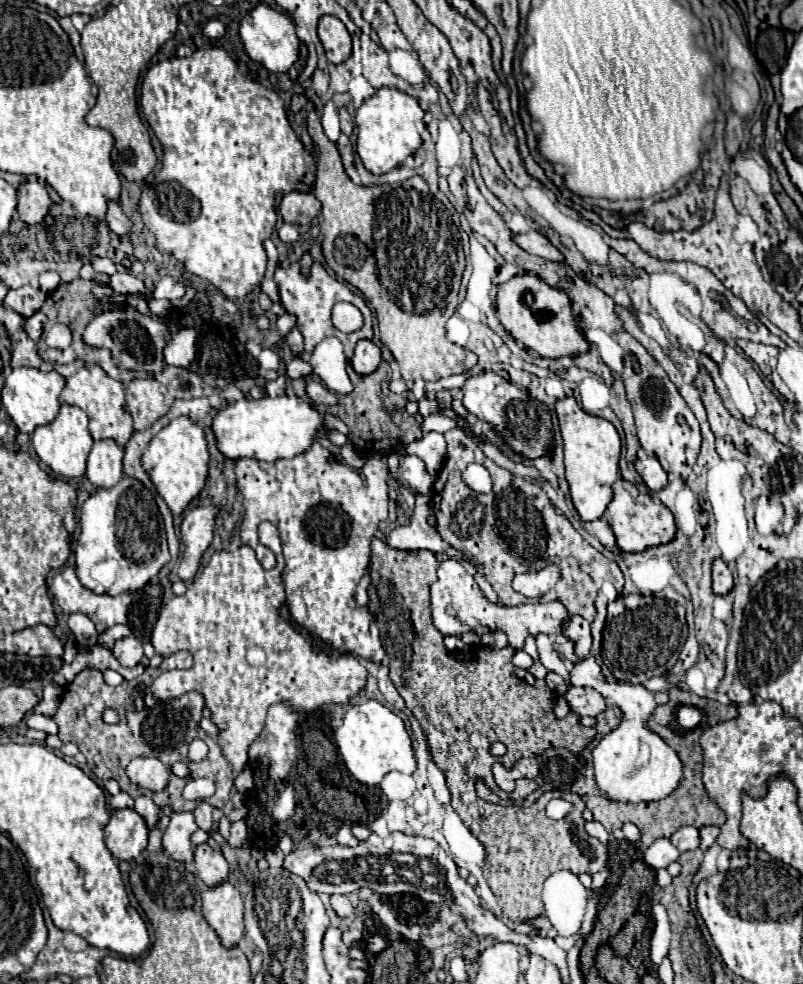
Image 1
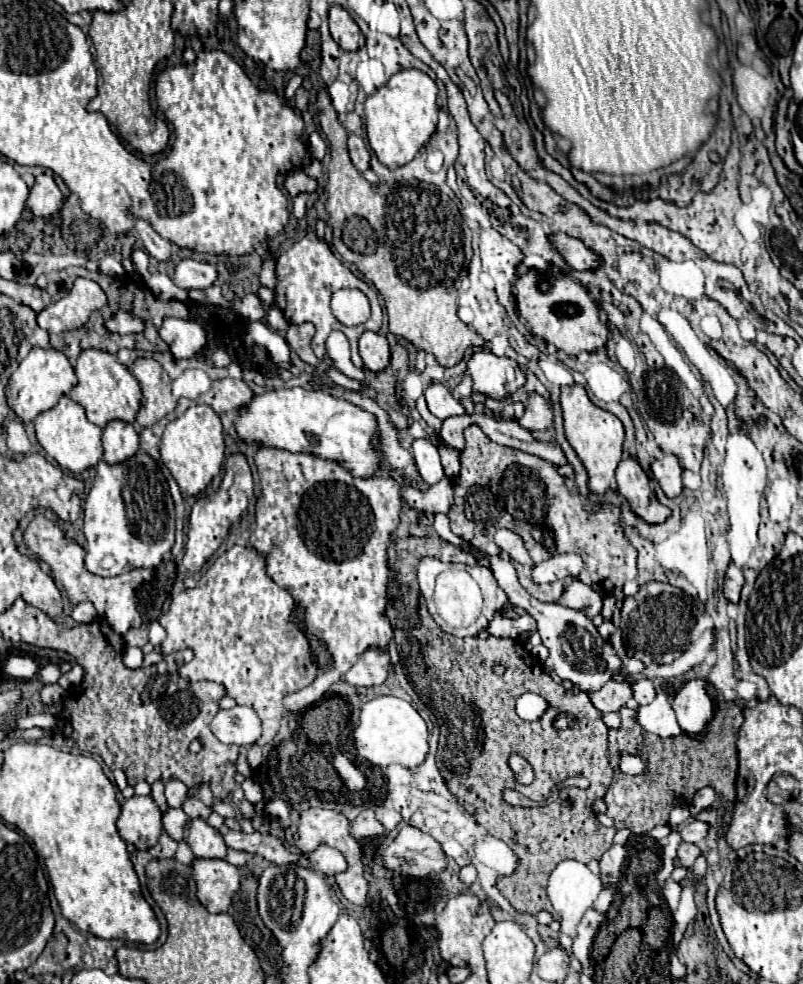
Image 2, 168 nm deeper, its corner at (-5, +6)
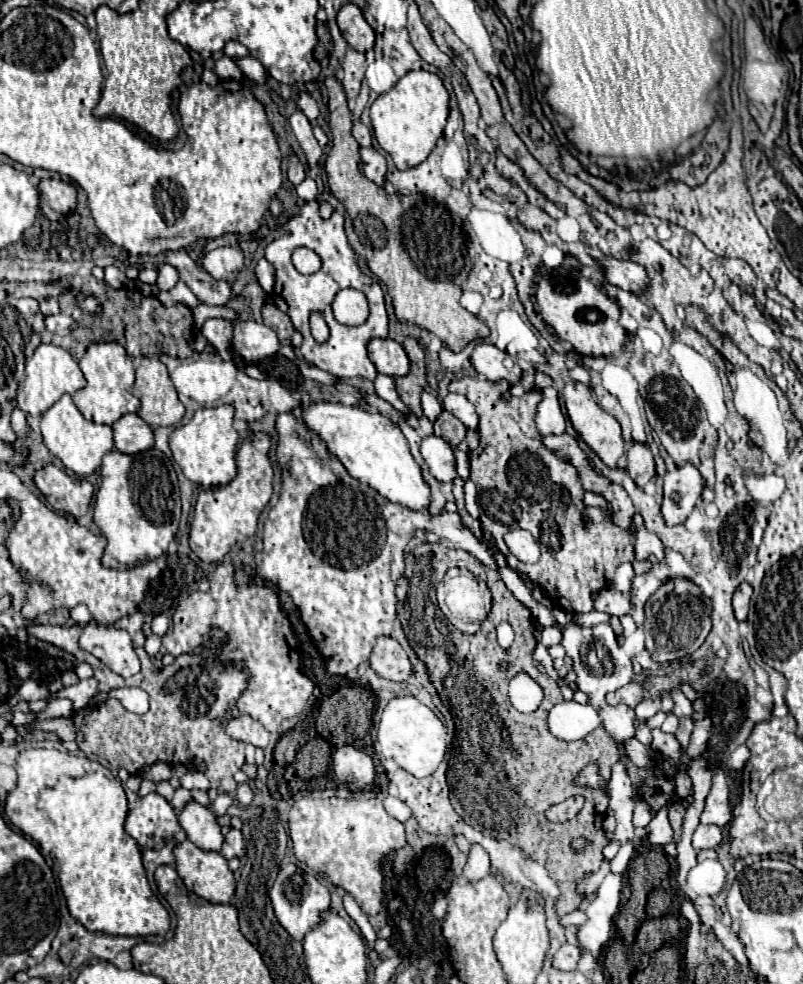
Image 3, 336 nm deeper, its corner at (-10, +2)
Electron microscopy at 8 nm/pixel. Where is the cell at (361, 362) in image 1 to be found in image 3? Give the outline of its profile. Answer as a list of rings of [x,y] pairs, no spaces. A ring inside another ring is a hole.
[[[392,338],[370,340],[368,356],[380,374],[386,374],[392,378],[408,374],[408,356],[404,348]]]

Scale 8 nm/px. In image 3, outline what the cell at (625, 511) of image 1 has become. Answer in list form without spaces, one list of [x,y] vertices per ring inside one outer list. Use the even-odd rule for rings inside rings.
[[[636,444],[628,450],[628,474],[630,478],[638,484],[638,488],[644,488],[646,482],[652,480],[652,476],[656,474],[654,472],[654,458],[652,458],[652,452],[648,450],[646,444]]]

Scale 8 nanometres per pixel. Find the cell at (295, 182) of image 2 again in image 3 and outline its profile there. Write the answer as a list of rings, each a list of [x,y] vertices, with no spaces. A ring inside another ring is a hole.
[[[290,156],[288,160],[288,180],[292,186],[298,186],[306,178],[306,168],[298,162],[296,156]]]

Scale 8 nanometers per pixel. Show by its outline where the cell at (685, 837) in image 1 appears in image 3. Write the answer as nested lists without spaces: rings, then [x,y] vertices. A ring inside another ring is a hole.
[[[700,824],[692,836],[692,846],[694,850],[704,850],[704,848],[716,848],[722,840],[722,832],[718,826],[704,826]]]

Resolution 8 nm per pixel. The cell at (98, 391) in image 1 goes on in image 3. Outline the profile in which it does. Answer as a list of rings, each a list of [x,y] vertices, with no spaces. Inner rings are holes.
[[[118,342],[90,344],[84,358],[80,358],[78,364],[88,384],[76,394],[72,394],[72,400],[86,420],[112,426],[124,414],[132,414],[140,408],[140,400],[130,392],[134,384],[134,364]]]

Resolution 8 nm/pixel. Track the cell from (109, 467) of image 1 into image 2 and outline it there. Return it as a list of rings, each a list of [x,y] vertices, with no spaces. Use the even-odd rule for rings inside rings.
[[[111,420],[103,428],[103,460],[109,464],[117,464],[127,460],[139,450],[139,434],[133,424],[123,420]]]

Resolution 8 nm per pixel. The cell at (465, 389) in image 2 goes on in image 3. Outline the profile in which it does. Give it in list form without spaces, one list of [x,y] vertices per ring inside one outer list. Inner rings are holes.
[[[480,374],[454,380],[448,386],[450,392],[464,394],[480,416],[480,448],[470,452],[470,478],[478,488],[480,522],[484,530],[492,534],[508,564],[546,590],[562,610],[570,614],[590,612],[592,592],[608,588],[610,576],[616,574],[620,564],[636,564],[634,572],[644,574],[650,570],[652,558],[636,560],[636,530],[620,528],[612,518],[608,518],[606,510],[586,506],[582,500],[584,488],[574,466],[544,448],[542,436],[534,426],[536,404],[542,394],[532,390],[520,398],[504,402],[500,394],[506,388],[510,388],[508,382],[488,382]],[[512,528],[524,528],[538,540],[542,550],[538,564],[522,564],[510,554],[502,536]]]

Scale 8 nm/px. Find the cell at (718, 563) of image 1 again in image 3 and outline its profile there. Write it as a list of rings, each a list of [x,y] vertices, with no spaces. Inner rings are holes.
[[[742,582],[742,584],[736,588],[734,598],[732,598],[732,608],[734,608],[734,614],[736,614],[738,620],[746,620],[750,596],[752,596],[752,586],[746,584],[746,582]]]

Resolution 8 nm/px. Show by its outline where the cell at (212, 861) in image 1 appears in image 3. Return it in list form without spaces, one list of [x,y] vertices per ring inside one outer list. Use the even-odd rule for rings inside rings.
[[[192,800],[180,812],[178,820],[180,820],[180,826],[184,828],[184,832],[188,834],[190,842],[194,842],[198,848],[208,850],[208,852],[220,852],[224,834],[222,834],[220,824],[216,822],[216,816],[212,814],[212,810],[204,808]]]

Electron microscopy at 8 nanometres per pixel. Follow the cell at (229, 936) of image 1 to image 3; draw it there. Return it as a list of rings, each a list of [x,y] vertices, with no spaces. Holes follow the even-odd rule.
[[[190,840],[182,842],[174,850],[176,870],[186,888],[212,904],[228,904],[236,882],[228,868],[228,860],[218,852],[204,852]]]

